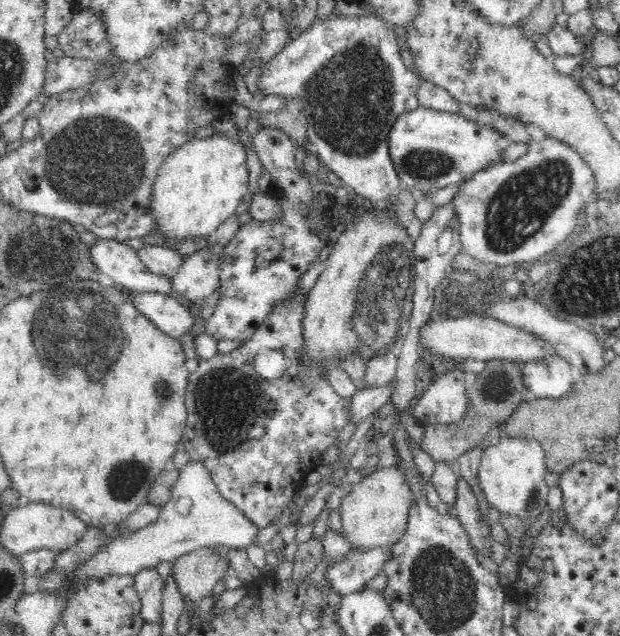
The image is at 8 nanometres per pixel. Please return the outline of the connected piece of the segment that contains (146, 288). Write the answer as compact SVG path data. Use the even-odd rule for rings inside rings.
M100 239L90 246L97 271L108 275L119 288L128 292L172 294L172 281L148 271L138 253L122 241Z

